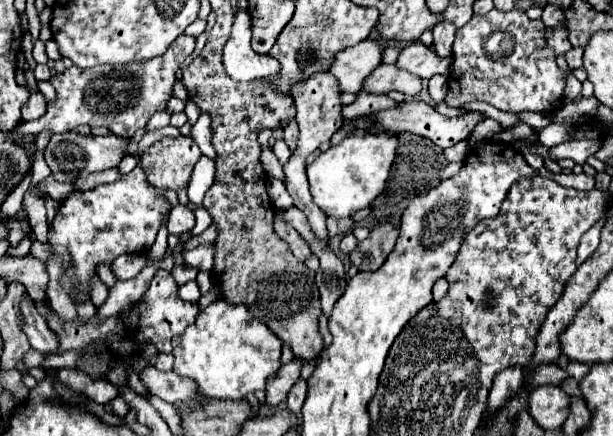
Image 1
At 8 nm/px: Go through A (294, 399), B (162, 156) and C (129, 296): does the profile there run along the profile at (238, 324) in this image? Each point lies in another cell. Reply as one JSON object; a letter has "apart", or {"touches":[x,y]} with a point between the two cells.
{"A":"apart","B":"apart","C":"apart"}

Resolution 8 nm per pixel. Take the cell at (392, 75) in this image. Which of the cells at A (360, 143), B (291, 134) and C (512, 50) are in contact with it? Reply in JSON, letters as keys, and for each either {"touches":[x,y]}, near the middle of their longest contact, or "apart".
{"A":"apart","B":"apart","C":"apart"}

